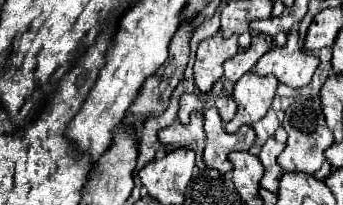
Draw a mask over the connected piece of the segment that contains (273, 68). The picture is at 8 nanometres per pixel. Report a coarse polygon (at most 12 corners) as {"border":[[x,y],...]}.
{"border":[[299,32],[255,64],[291,88],[311,82],[319,58],[301,48]]}

